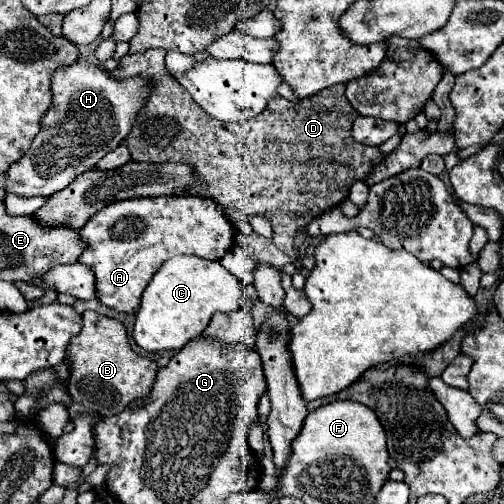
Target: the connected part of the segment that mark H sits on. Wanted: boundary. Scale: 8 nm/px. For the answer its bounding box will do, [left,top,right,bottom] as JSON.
[6,60,152,198]

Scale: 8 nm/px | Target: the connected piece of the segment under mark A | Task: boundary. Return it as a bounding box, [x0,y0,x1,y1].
[78,196,234,312]

